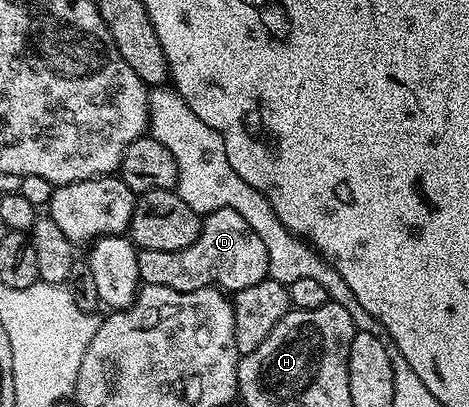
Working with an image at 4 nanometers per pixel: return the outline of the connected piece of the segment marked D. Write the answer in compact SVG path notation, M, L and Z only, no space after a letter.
M218 208L203 215L201 234L189 247L181 251L140 250L137 260L143 285L174 288L178 292L194 292L207 286L235 292L268 277L266 244L262 244L262 236L258 236L234 208Z

